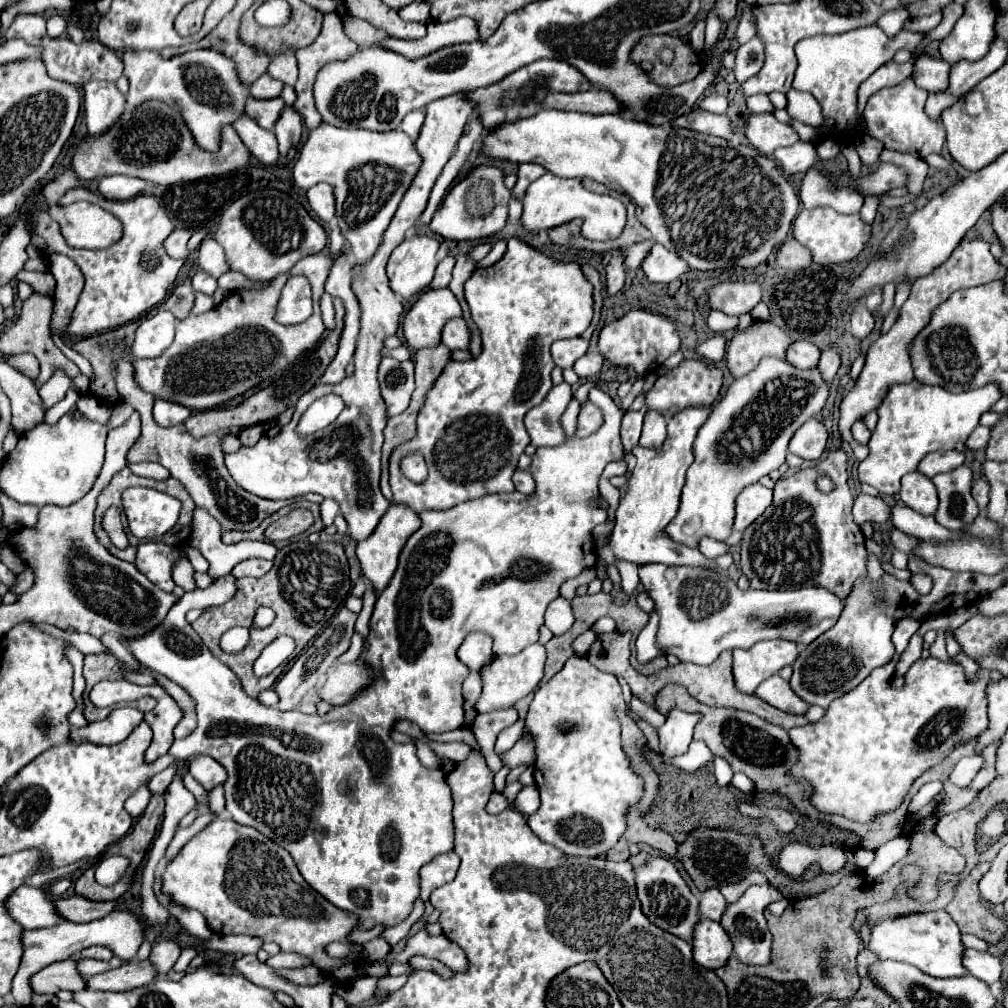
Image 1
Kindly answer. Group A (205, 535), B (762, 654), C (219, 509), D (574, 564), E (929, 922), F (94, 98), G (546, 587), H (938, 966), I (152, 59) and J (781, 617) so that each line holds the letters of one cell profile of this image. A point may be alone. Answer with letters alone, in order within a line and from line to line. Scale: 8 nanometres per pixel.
A
B
C
D G
E H
F
I
J

